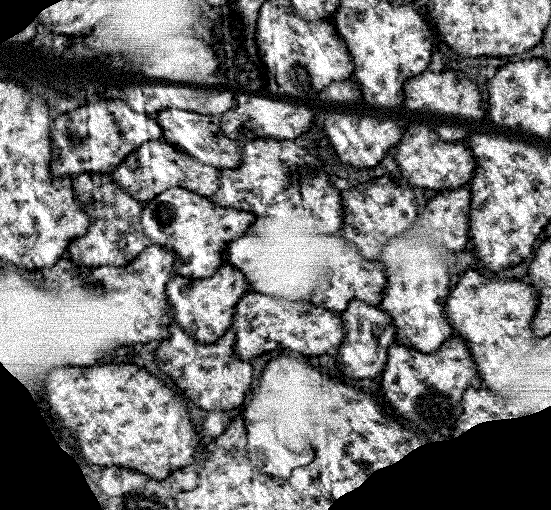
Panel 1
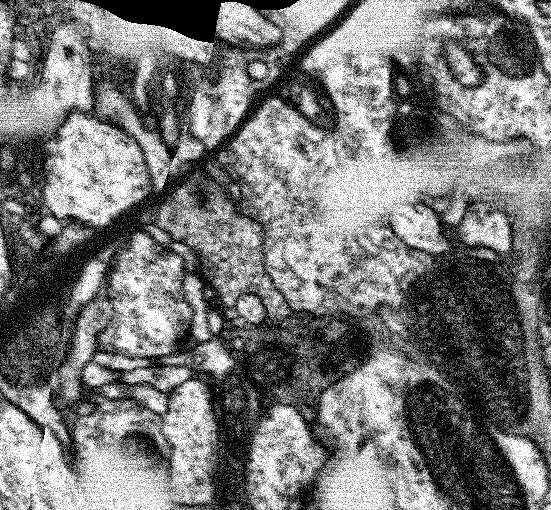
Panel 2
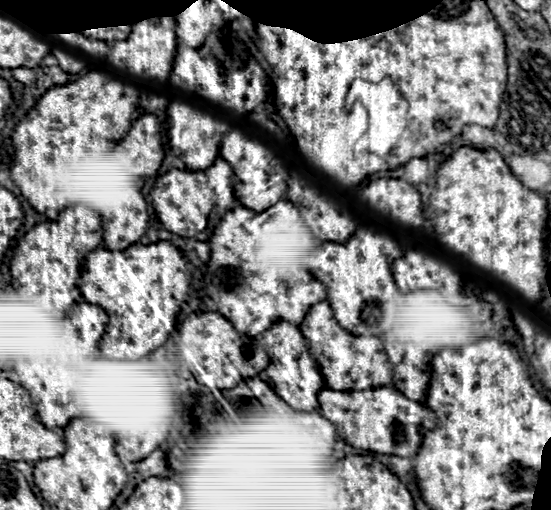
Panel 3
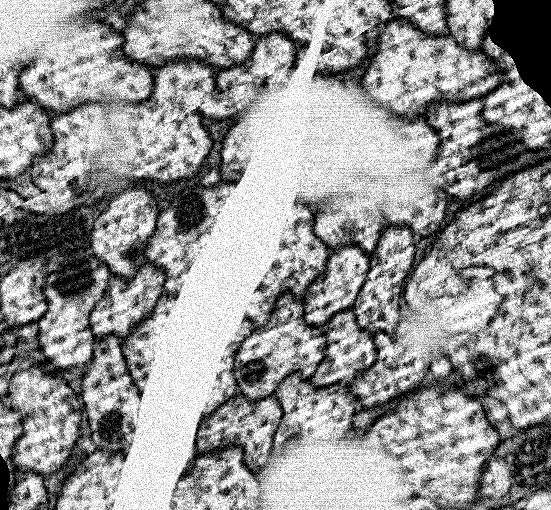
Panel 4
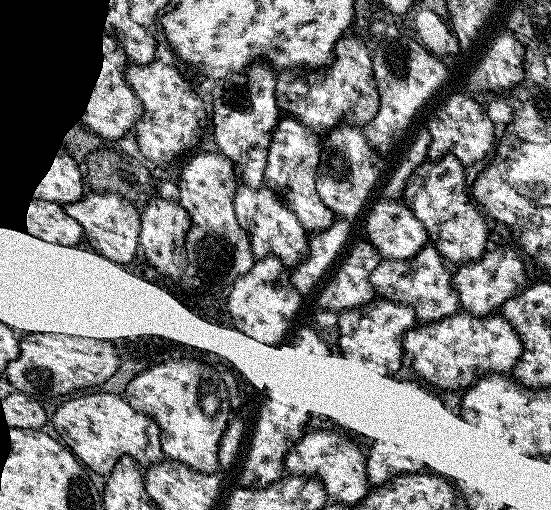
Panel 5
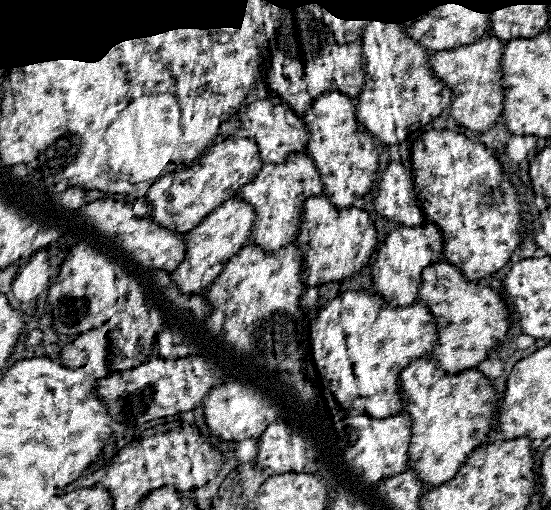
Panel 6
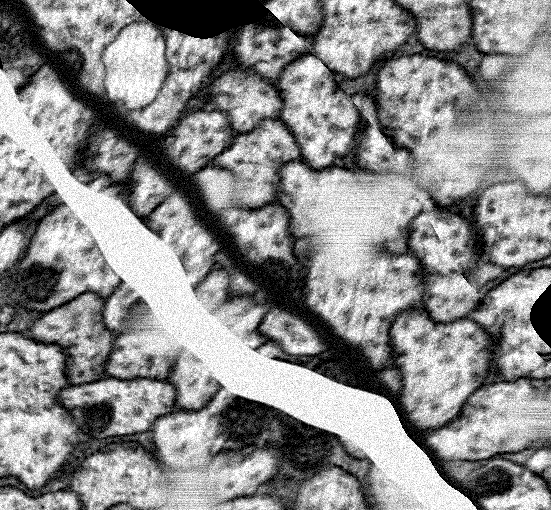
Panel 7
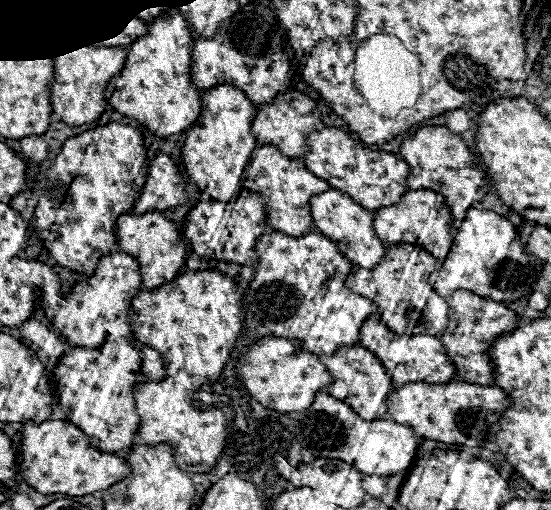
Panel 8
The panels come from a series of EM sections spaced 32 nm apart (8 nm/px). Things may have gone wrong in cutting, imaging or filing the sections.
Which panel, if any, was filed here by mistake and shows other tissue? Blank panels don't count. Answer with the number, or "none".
2

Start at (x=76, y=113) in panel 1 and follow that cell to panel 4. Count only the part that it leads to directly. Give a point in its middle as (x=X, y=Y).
(x=114, y=405)

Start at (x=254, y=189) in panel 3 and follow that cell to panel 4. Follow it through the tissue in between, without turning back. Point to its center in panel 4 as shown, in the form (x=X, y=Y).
(x=356, y=214)

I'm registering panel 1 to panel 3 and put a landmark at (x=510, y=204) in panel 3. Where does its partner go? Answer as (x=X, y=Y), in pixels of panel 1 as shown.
(x=114, y=443)

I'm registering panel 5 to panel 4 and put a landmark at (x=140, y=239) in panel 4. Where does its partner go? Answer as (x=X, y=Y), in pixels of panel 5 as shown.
(x=285, y=297)

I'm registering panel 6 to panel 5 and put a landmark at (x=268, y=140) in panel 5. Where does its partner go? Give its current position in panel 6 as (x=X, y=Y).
(x=182, y=360)

